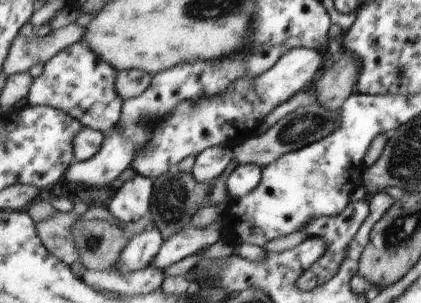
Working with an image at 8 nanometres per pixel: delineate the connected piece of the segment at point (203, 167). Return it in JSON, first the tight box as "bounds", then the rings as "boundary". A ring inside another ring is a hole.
{"bounds":[190,146,235,185],"boundary":[[[224,146],[210,147],[196,155],[190,174],[194,176],[196,182],[208,185],[217,181],[233,159],[235,159],[233,149]]]}

